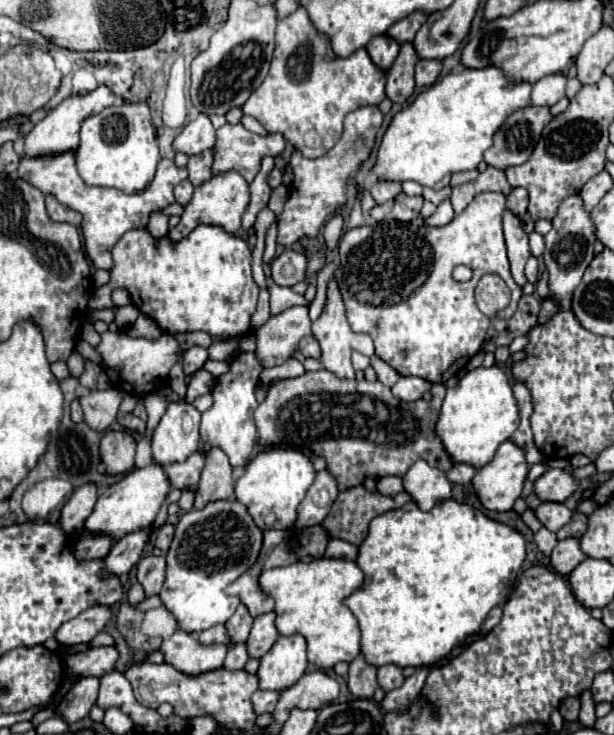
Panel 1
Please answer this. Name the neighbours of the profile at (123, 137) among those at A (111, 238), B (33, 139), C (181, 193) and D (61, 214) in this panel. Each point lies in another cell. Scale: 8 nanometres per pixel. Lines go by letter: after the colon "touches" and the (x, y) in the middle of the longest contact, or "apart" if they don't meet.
A: touches (110, 186)
B: touches (84, 120)
C: apart
D: apart

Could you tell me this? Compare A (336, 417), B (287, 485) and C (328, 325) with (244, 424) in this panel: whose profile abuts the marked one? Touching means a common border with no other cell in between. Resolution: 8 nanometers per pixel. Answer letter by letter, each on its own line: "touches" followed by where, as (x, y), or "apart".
A: touches (255, 423)
B: touches (249, 459)
C: apart

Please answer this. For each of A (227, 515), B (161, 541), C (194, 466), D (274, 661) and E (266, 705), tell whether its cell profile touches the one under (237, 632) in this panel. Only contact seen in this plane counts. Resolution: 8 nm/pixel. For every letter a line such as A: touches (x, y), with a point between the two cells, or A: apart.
A: touches (231, 615)
B: apart
C: apart
D: apart
E: apart

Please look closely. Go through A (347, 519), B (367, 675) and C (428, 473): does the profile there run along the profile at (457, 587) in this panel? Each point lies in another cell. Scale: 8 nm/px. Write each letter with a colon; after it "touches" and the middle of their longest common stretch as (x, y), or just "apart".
A: touches (378, 516)
B: touches (367, 661)
C: touches (429, 509)

